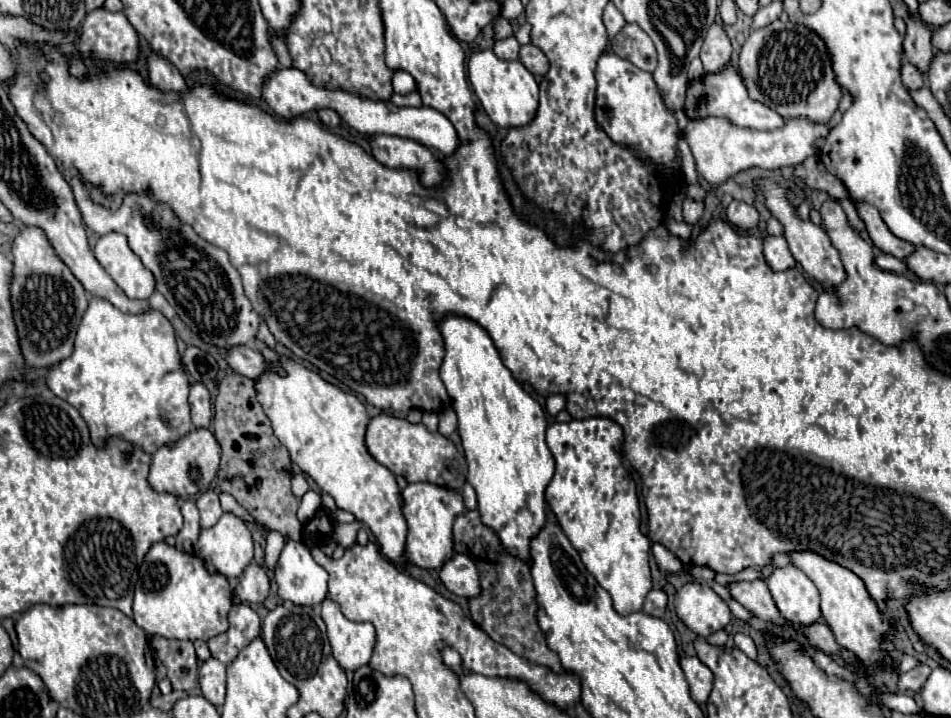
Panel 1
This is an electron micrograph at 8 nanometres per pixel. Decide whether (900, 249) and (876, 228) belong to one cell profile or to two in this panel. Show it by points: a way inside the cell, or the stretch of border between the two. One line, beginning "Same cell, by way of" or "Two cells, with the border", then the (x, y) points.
Same cell, by way of (887, 242)

